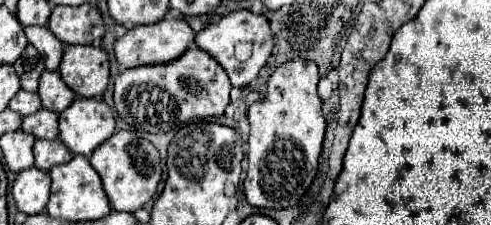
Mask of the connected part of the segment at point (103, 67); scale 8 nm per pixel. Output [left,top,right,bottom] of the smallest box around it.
[58,45,110,97]

